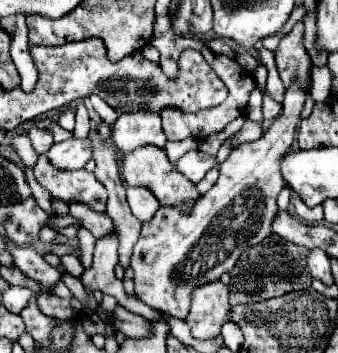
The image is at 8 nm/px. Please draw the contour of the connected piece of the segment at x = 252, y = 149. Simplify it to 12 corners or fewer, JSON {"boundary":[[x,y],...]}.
{"boundary":[[305,87],[219,167],[189,217],[159,207],[135,295],[185,319],[195,287],[271,235]]}

